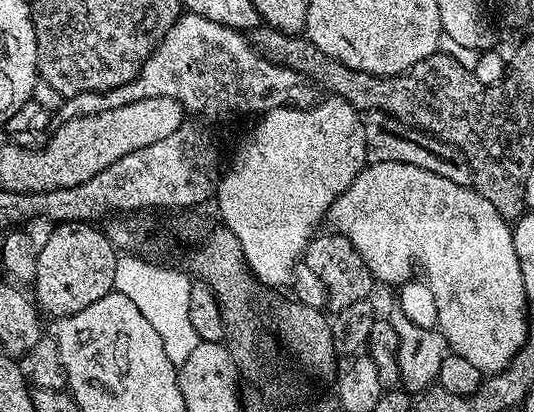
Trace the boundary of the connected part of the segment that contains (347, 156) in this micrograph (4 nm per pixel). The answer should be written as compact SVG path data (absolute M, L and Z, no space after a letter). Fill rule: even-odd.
M330 96L325 100L319 101L309 108L280 106L277 110L268 110L262 121L262 127L258 130L258 134L254 134L250 138L250 142L244 144L242 156L239 159L233 159L229 163L228 169L222 174L221 182L217 188L216 203L218 202L218 214L222 217L221 225L234 233L236 240L240 242L242 255L248 264L250 273L254 275L255 279L263 287L282 285L285 287L289 283L290 275L293 274L296 263L306 253L306 245L309 244L311 238L315 237L316 229L314 230L314 225L321 218L323 221L327 217L330 205L349 188L352 180L356 180L356 176L362 171L363 166L367 165L366 141L364 140L364 128L362 127L363 115L355 110L353 106L347 104L342 98Z

